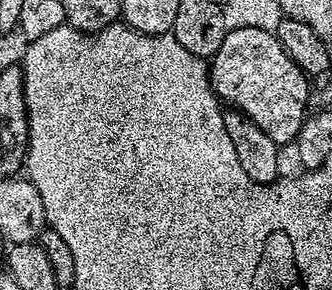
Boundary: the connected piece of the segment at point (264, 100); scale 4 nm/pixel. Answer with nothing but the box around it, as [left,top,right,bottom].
[208,28,311,144]

